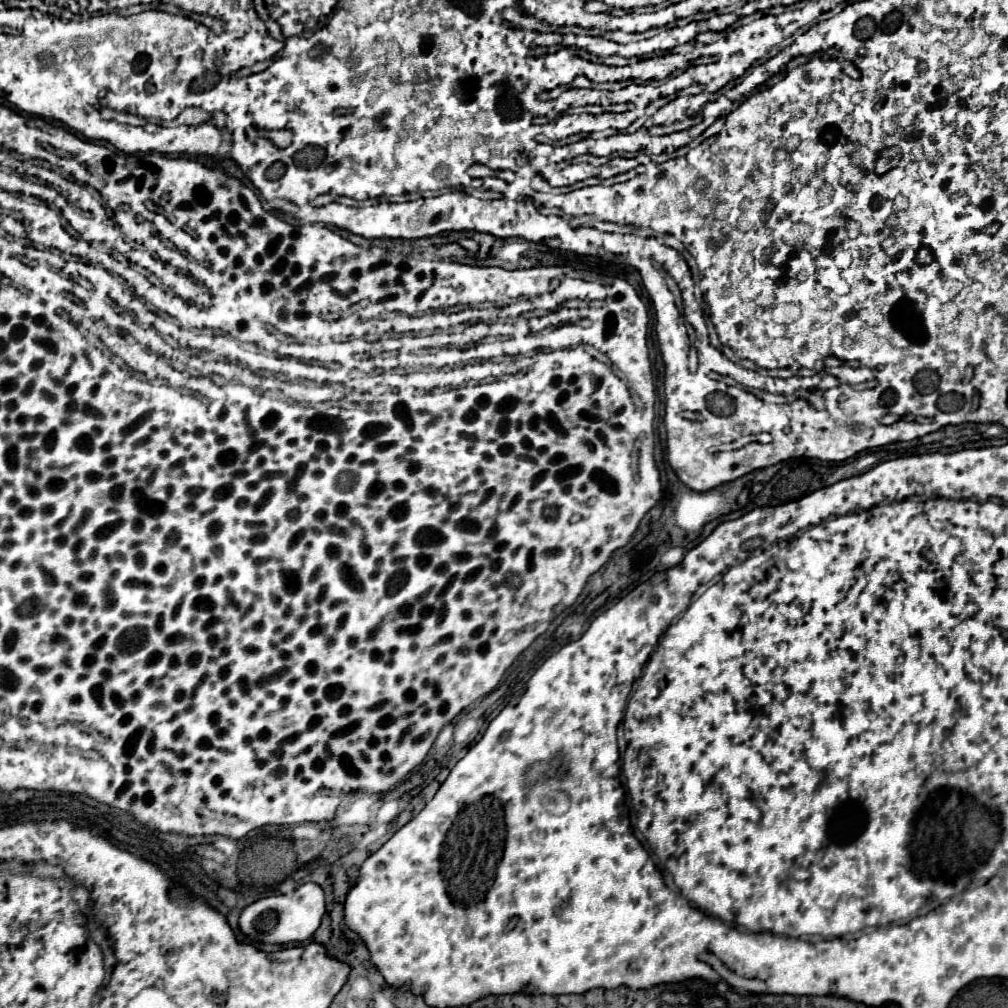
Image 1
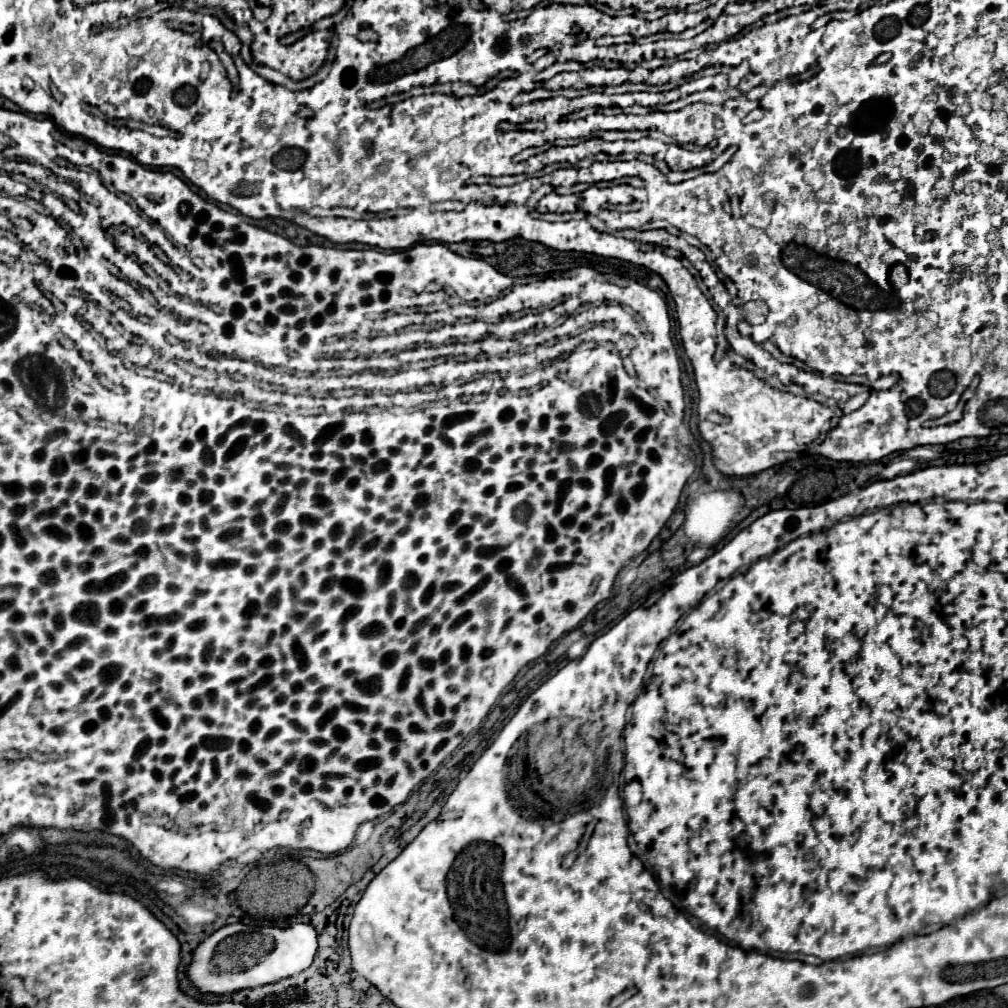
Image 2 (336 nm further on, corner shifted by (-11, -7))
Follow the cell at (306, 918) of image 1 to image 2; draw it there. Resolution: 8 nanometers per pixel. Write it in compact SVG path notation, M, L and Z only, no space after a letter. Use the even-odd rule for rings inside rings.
M242 922L224 926L202 940L186 966L186 976L200 994L228 996L246 988L274 984L278 980L300 974L312 964L316 954L316 930L310 924L292 924L290 928L278 926L246 926Z

